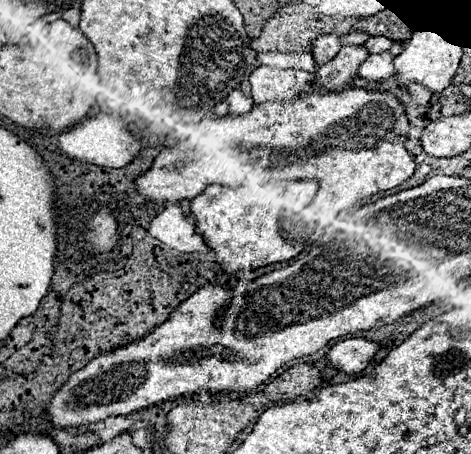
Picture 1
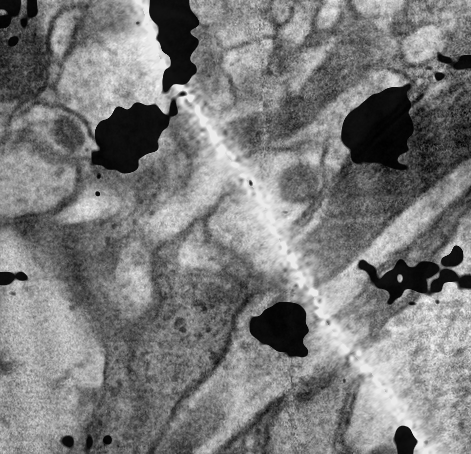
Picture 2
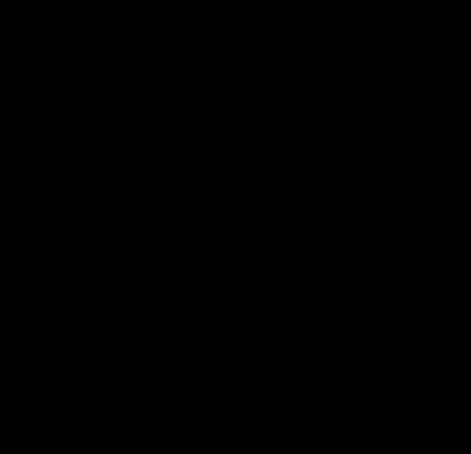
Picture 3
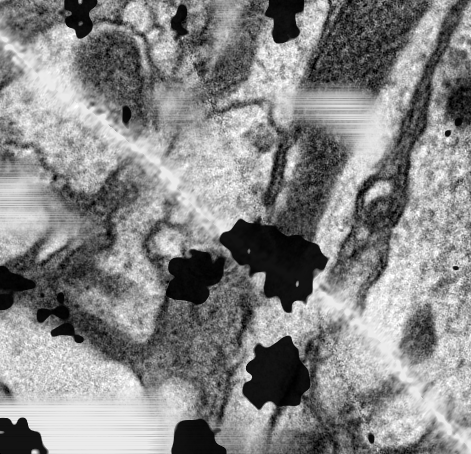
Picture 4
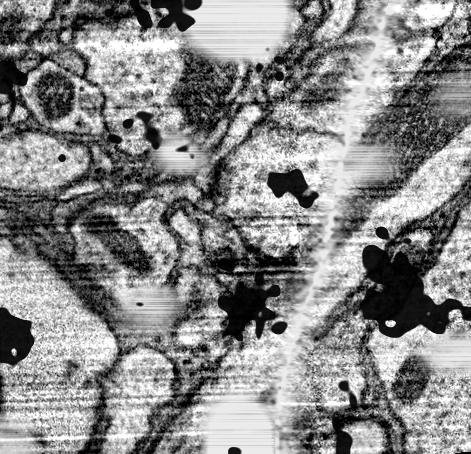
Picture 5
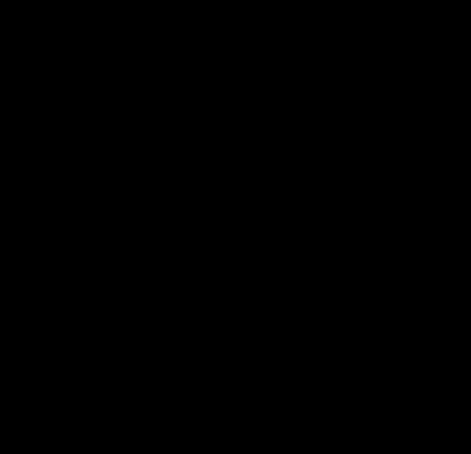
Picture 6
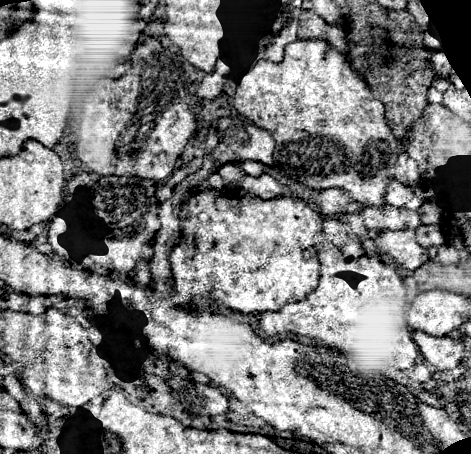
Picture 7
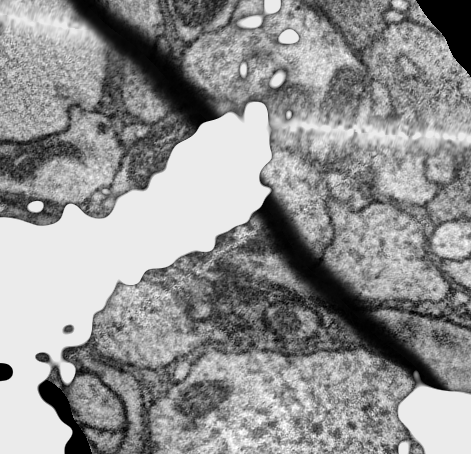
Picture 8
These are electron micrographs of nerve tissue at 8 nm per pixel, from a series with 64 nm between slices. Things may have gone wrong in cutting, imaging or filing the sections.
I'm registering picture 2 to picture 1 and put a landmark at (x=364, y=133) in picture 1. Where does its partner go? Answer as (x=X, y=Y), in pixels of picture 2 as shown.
(x=348, y=72)

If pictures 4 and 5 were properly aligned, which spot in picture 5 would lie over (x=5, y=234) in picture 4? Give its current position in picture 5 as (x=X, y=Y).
(x=40, y=160)

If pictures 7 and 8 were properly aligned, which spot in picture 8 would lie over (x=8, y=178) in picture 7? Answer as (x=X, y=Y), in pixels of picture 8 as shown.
(x=58, y=150)

